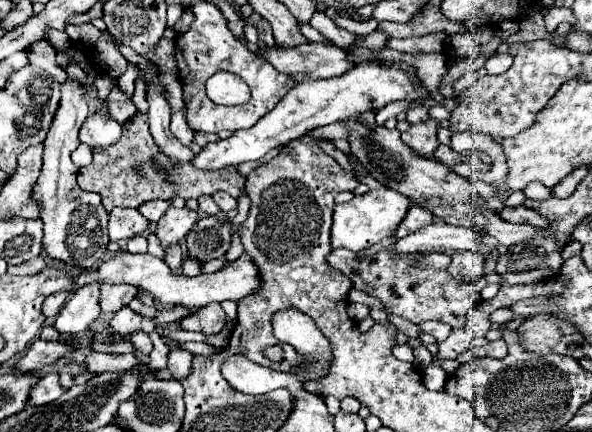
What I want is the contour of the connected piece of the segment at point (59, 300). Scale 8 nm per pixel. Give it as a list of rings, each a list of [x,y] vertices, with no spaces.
[[[58,292],[58,294],[48,296],[46,302],[44,302],[44,308],[42,308],[44,316],[48,316],[48,318],[50,318],[50,316],[56,316],[56,314],[60,312],[62,304],[66,302],[66,296],[68,296],[68,292]]]

